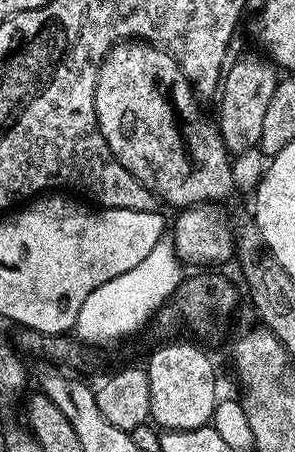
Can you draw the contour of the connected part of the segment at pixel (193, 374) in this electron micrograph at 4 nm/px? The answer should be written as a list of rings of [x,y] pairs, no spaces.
[[[166,343],[163,347],[158,347],[150,355],[150,363],[145,364],[146,372],[148,373],[148,386],[152,388],[152,401],[150,402],[150,419],[162,431],[187,431],[188,429],[200,429],[207,426],[214,418],[214,407],[219,401],[220,395],[218,391],[218,383],[214,380],[214,363],[197,347],[194,343]]]

